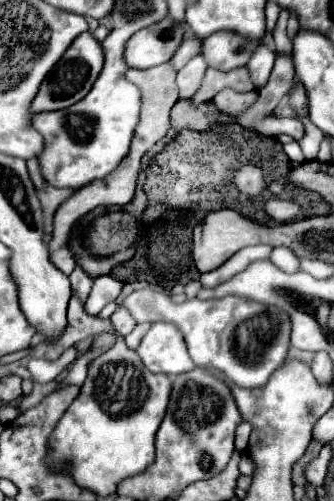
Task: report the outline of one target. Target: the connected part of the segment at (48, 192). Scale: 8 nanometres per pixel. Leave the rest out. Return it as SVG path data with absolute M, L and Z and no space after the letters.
M31 158L27 160L27 168L29 168L29 174L31 174L31 180L37 188L37 194L41 198L41 202L47 206L47 210L57 210L61 202L65 202L73 192L75 188L55 188L51 184L45 182L43 174L41 174L41 168L39 168L39 160L37 158Z

